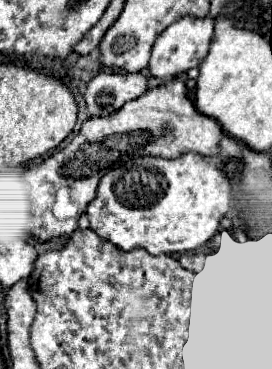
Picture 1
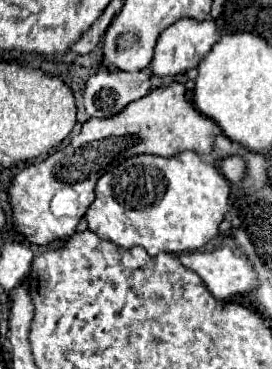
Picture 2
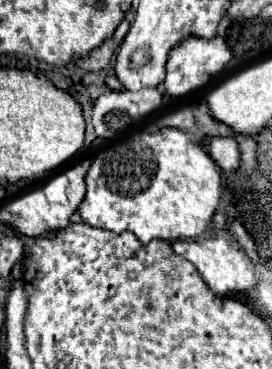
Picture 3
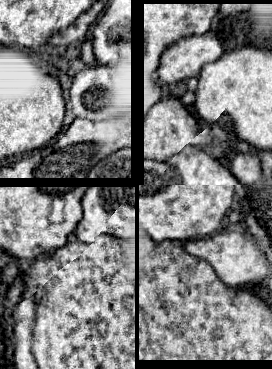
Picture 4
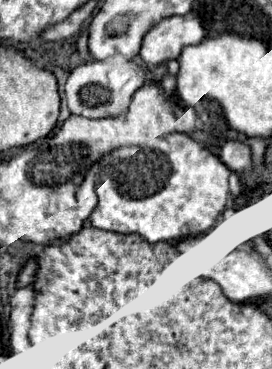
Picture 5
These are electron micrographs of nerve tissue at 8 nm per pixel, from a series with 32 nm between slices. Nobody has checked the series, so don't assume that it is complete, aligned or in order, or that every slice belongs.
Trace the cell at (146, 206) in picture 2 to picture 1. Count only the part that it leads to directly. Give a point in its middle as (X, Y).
(169, 207)

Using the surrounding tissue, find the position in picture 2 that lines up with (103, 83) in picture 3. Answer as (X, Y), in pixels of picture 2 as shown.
(92, 62)

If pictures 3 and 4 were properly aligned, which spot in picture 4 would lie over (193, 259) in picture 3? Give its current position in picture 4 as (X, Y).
(206, 255)

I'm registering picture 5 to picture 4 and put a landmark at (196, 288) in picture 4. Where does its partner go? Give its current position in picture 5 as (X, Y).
(201, 305)

